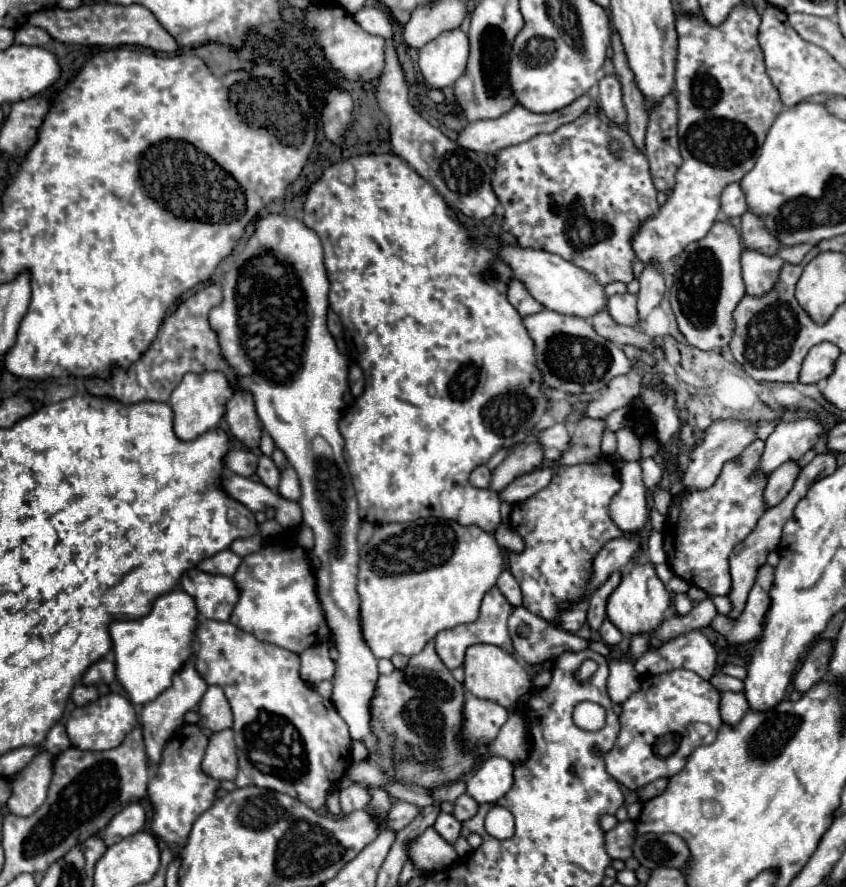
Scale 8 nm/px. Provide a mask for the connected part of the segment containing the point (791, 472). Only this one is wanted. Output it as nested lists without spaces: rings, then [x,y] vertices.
[[[797,461],[783,463],[781,467],[777,467],[769,475],[769,481],[767,481],[767,487],[765,487],[765,503],[769,507],[781,503],[785,499],[785,495],[791,491],[799,473],[801,473],[801,469],[799,469]]]

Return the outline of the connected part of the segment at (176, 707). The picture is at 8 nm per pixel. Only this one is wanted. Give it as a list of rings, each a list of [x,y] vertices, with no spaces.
[[[189,659],[185,663],[185,667],[173,677],[173,685],[163,691],[155,701],[147,703],[141,711],[141,725],[143,725],[143,739],[145,739],[145,753],[149,759],[149,765],[155,767],[157,763],[161,763],[161,751],[165,749],[165,743],[173,737],[173,731],[177,731],[177,727],[181,727],[185,723],[185,713],[193,711],[197,707],[197,703],[201,701],[203,693],[207,691],[205,681],[201,679],[201,675],[195,671],[193,667],[193,659]]]

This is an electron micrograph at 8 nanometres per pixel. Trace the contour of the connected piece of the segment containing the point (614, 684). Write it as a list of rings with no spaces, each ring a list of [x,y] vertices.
[[[615,659],[609,665],[609,679],[607,679],[607,691],[613,703],[623,703],[631,693],[639,689],[637,671],[633,667],[633,659]]]

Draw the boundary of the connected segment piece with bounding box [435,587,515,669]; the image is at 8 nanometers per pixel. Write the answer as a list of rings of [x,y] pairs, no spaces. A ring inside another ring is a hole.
[[[493,587],[493,589],[485,595],[485,599],[483,599],[483,603],[481,603],[481,615],[479,615],[477,621],[437,633],[437,637],[435,637],[435,649],[437,649],[437,655],[441,657],[441,661],[443,661],[449,669],[457,669],[457,667],[461,667],[463,661],[465,661],[465,651],[467,651],[467,647],[477,645],[477,643],[497,645],[497,647],[501,647],[505,653],[513,655],[515,651],[513,651],[513,643],[511,643],[511,637],[509,637],[509,631],[507,631],[507,617],[509,617],[509,613],[511,613],[511,609],[513,609],[513,607],[509,605],[509,601],[499,593],[497,587]]]

